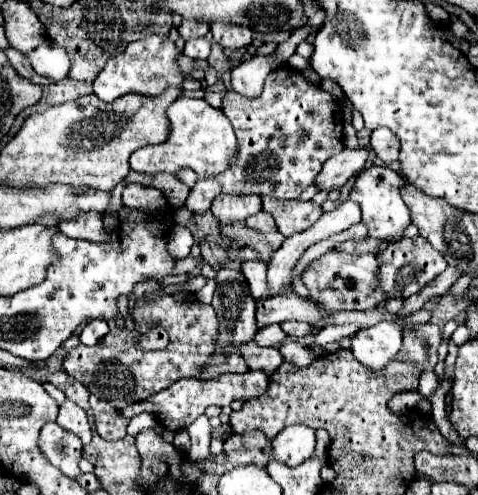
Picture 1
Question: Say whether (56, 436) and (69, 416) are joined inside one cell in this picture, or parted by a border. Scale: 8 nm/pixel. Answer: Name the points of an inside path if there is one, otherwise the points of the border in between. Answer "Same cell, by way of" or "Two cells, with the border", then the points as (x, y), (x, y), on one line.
Two cells, with the border (56, 421), (57, 424), (60, 424), (63, 428), (66, 428), (67, 430), (70, 430), (71, 432), (74, 432), (77, 436), (79, 436), (83, 446)

